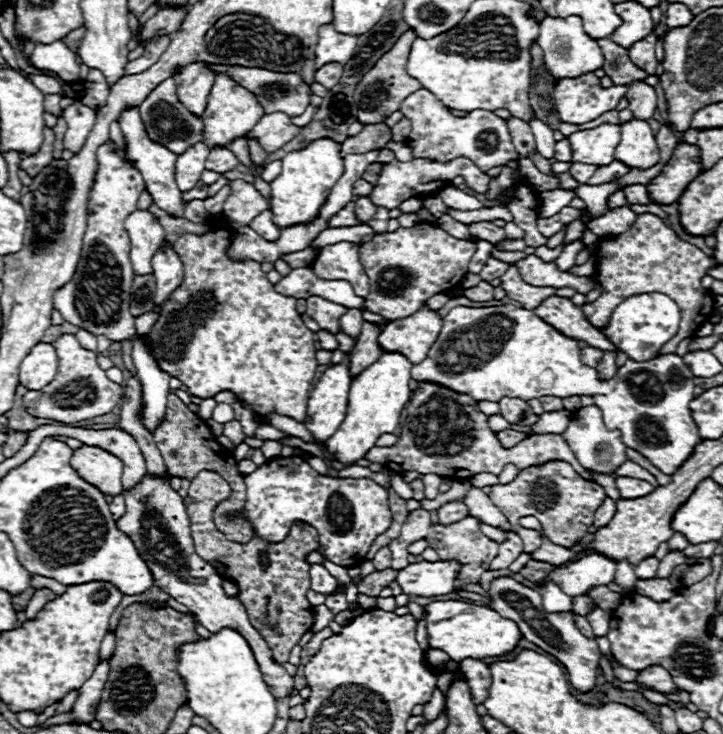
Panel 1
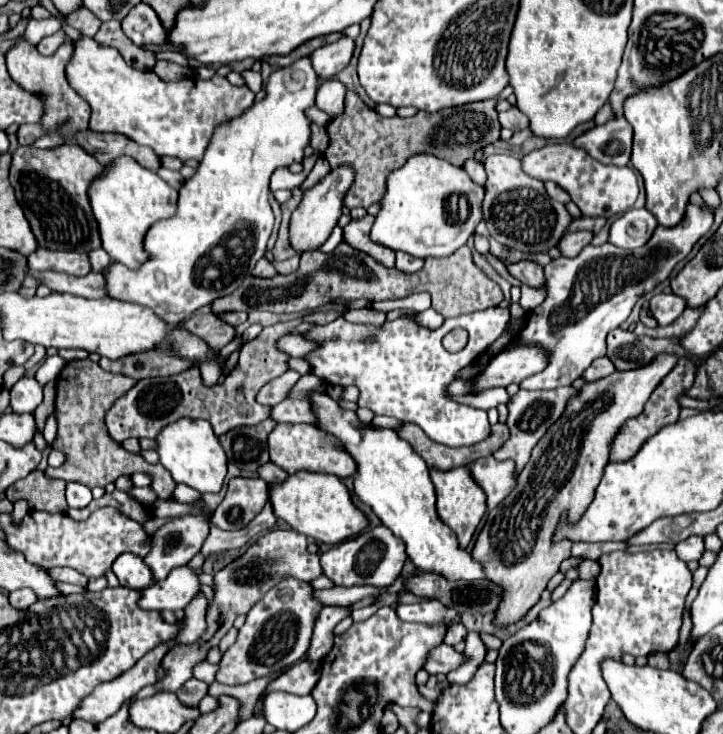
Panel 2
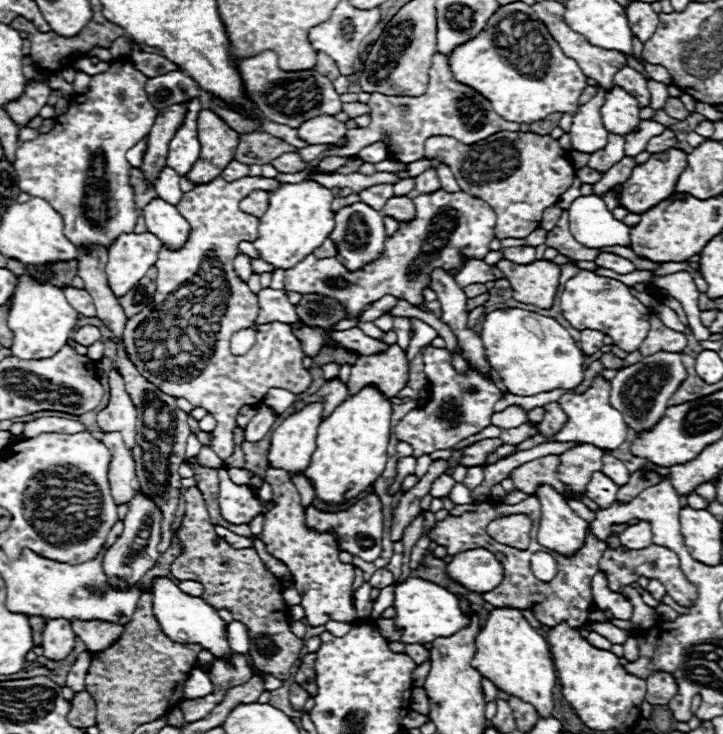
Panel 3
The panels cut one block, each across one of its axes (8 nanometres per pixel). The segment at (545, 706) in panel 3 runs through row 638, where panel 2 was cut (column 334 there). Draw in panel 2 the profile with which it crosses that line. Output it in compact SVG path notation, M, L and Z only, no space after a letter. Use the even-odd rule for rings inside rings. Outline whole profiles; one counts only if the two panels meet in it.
M296 472L288 476L280 486L272 486L270 500L274 514L286 520L296 532L304 534L322 544L340 544L346 542L370 526L370 518L352 502L352 496L346 484L332 474L320 472Z

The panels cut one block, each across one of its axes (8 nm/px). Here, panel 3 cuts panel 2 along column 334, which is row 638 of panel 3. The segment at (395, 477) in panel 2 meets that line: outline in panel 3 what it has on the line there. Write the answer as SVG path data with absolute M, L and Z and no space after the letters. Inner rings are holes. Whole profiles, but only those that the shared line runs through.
M408 578L394 590L394 608L396 616L394 622L398 628L404 628L404 636L400 638L404 644L426 644L434 642L440 636L452 636L468 624L468 616L460 608L458 596L452 592L422 580L422 578Z

